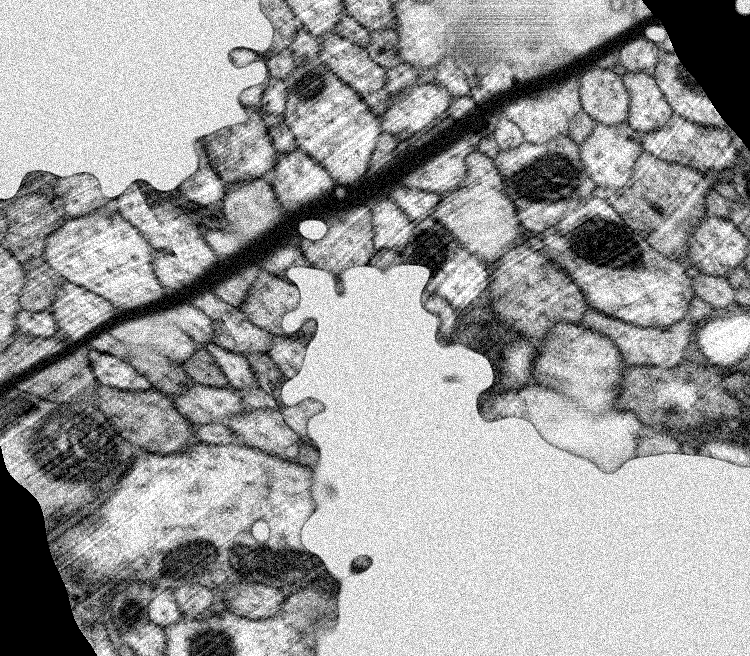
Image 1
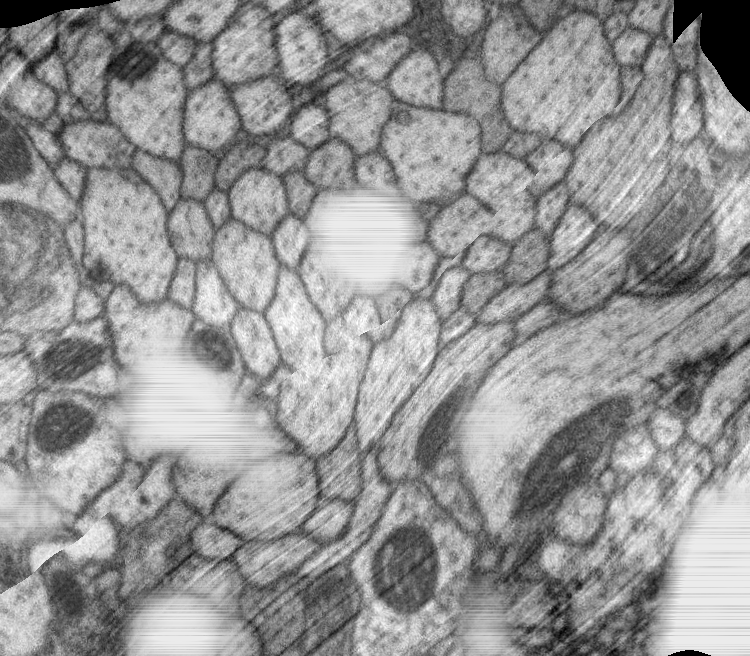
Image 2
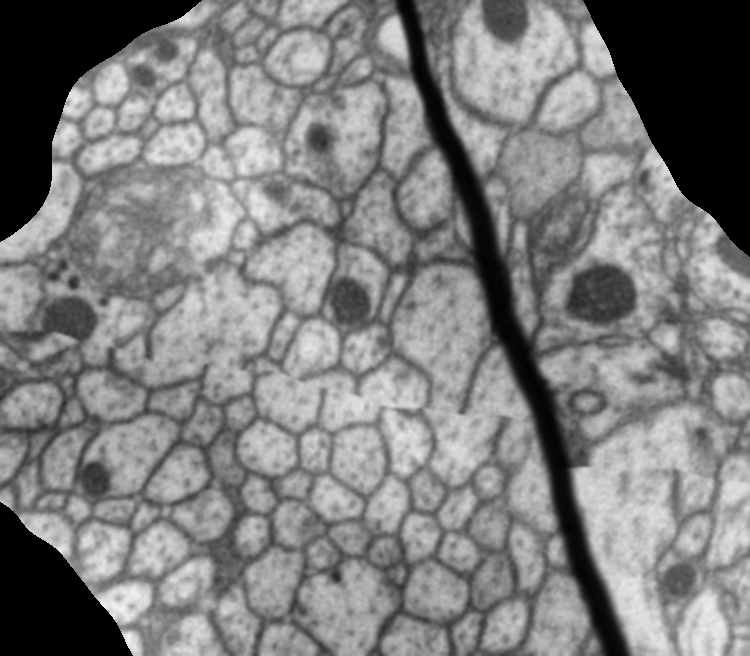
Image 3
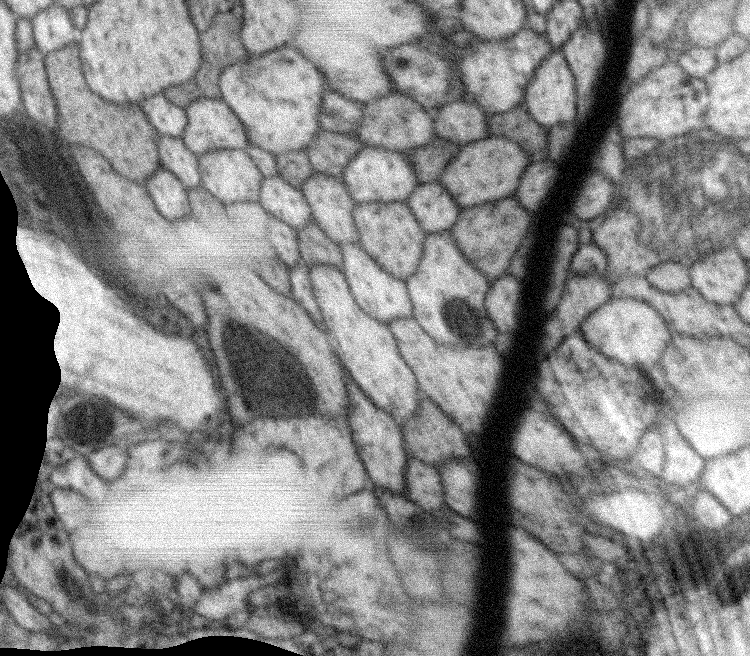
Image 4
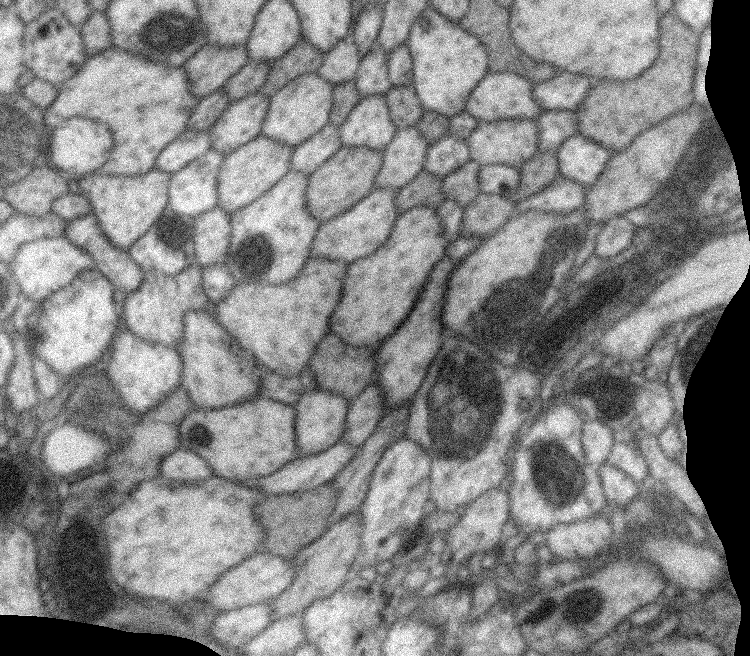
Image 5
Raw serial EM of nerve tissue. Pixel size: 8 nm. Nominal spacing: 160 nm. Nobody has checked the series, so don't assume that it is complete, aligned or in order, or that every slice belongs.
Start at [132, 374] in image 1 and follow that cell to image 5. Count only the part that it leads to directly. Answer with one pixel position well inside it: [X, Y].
[581, 159]

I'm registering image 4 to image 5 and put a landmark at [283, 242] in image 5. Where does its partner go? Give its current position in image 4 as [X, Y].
[425, 294]

